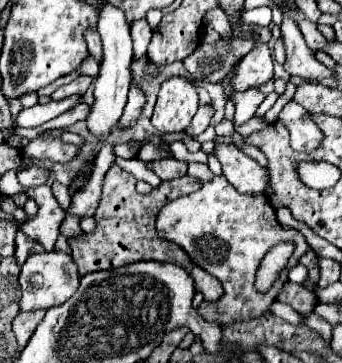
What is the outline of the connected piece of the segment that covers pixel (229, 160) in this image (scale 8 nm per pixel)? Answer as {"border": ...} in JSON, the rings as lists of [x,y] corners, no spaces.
{"border":[[[215,142],[213,154],[223,166],[223,176],[243,194],[263,194],[267,186],[267,172],[249,156],[245,156],[233,142]]]}

